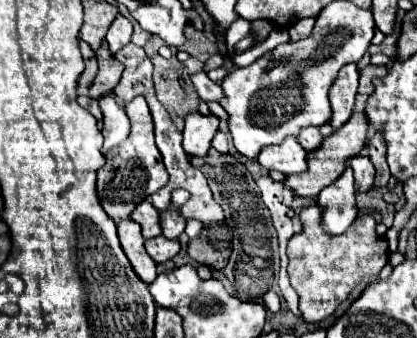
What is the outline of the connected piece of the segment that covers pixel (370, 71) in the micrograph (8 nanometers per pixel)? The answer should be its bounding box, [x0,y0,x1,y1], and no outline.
[359,65,387,95]

